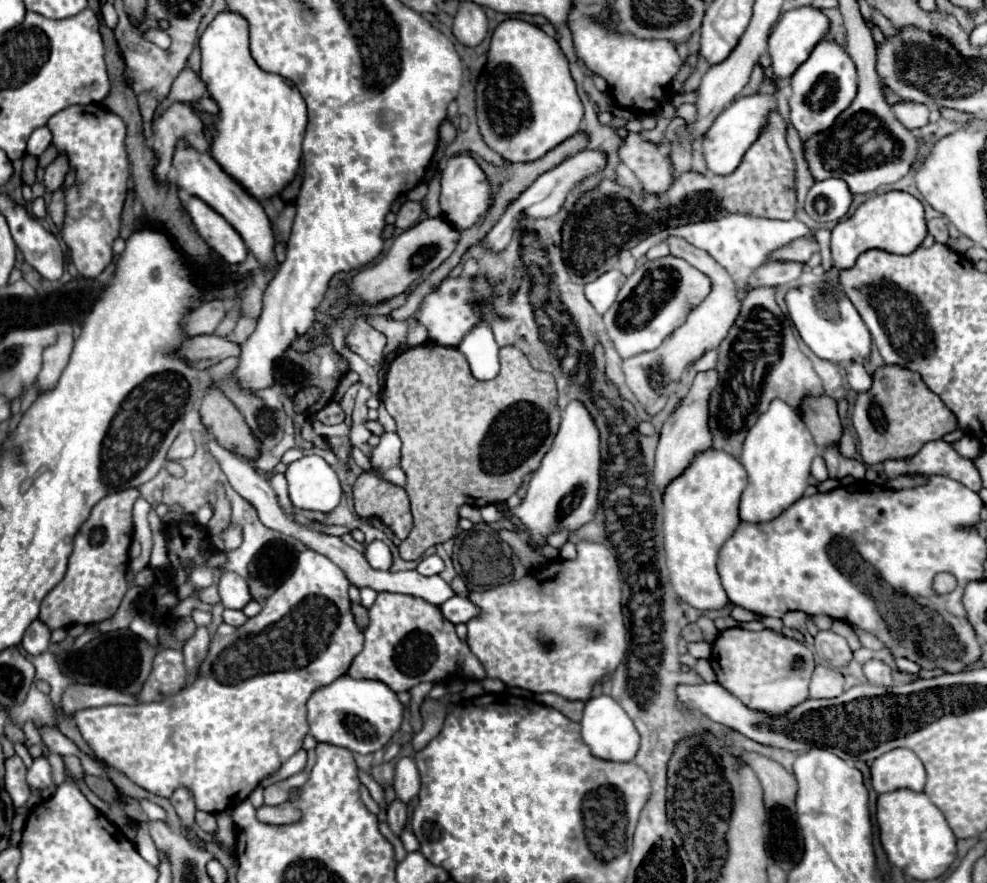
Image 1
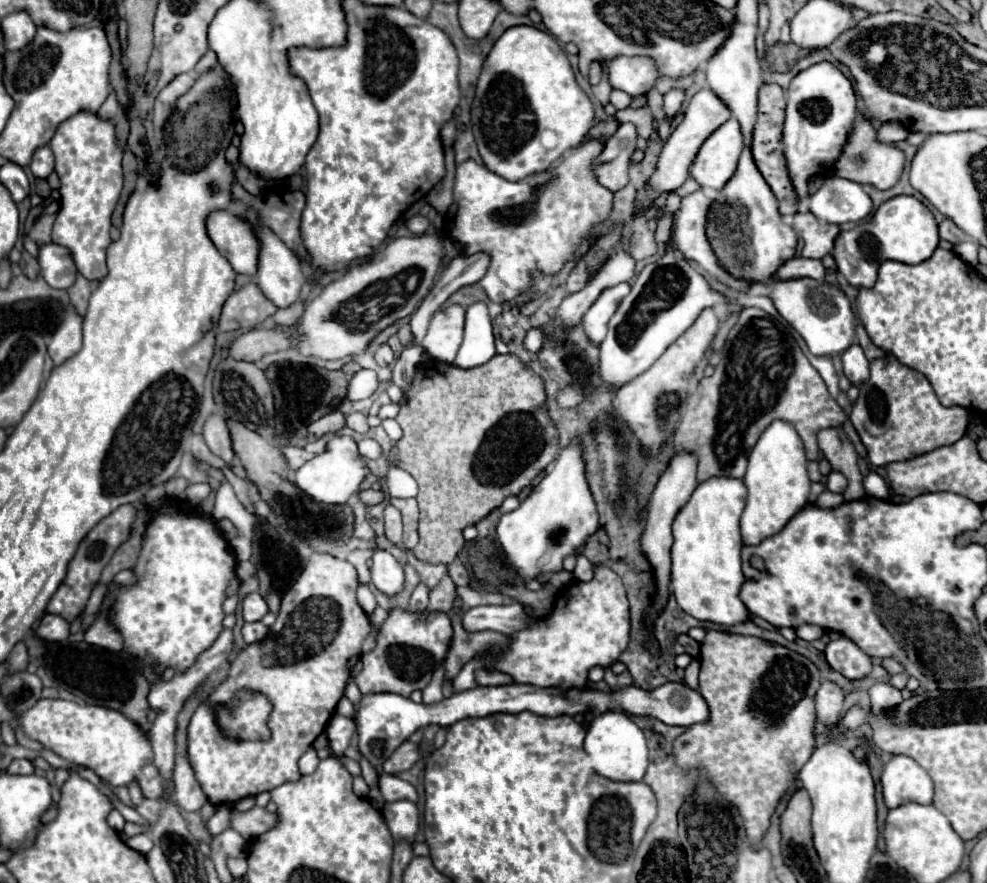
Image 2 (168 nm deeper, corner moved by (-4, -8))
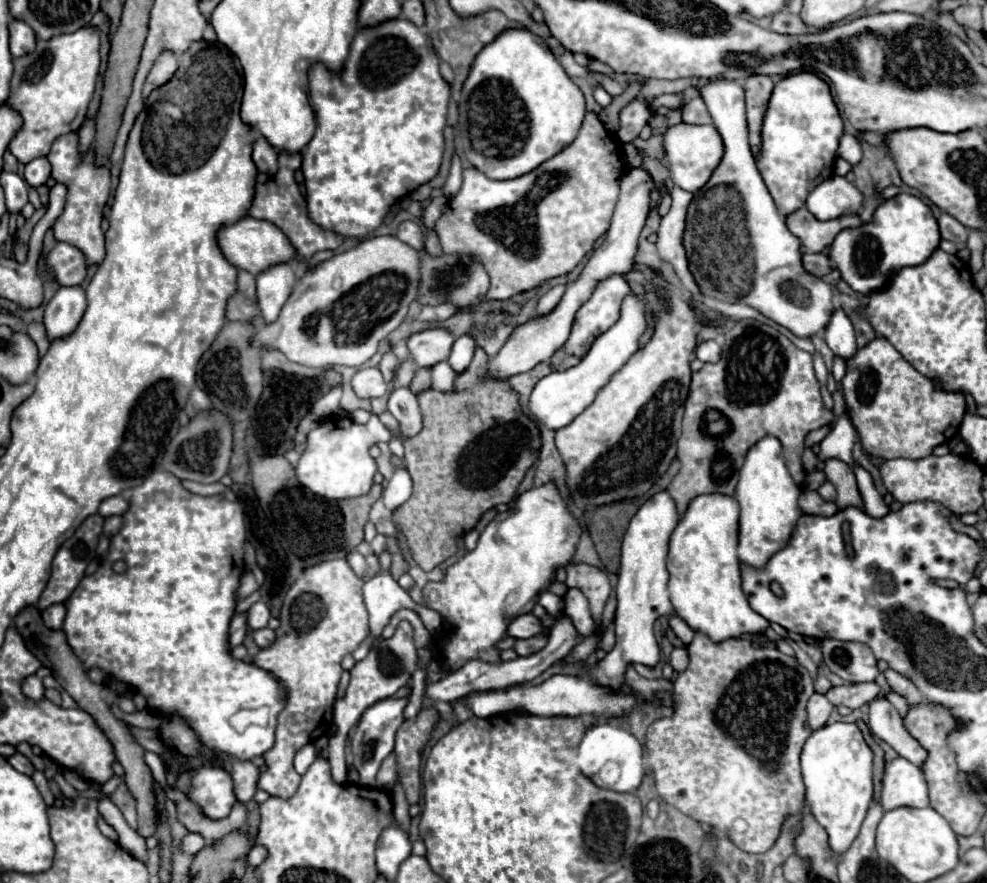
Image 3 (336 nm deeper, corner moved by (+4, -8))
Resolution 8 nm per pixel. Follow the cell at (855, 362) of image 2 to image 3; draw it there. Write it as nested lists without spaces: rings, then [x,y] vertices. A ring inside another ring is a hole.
[[[836,308],[832,312],[832,318],[824,328],[824,340],[836,356],[850,358],[856,352],[854,328],[852,328],[852,322],[842,308]]]

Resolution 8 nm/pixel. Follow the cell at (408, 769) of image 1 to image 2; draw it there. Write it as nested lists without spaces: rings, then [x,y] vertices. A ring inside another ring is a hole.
[[[398,800],[394,804],[386,804],[384,818],[394,838],[402,836],[410,842],[414,840],[414,834],[418,830],[418,806],[414,802]]]

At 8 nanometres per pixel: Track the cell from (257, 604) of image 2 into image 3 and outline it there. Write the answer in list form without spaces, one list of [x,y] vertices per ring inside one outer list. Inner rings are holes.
[[[256,602],[250,610],[248,610],[248,626],[252,630],[260,630],[260,628],[266,628],[268,626],[268,620],[270,620],[270,610],[264,602]]]

